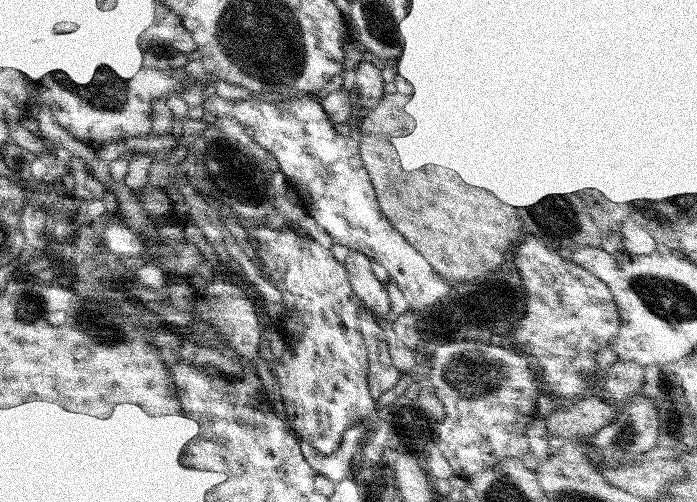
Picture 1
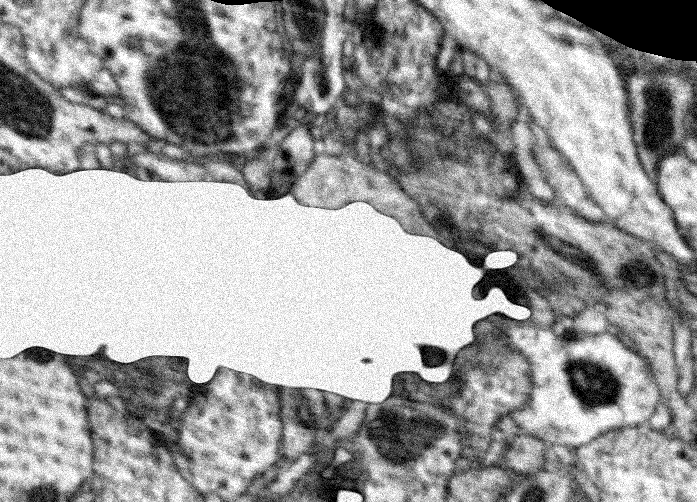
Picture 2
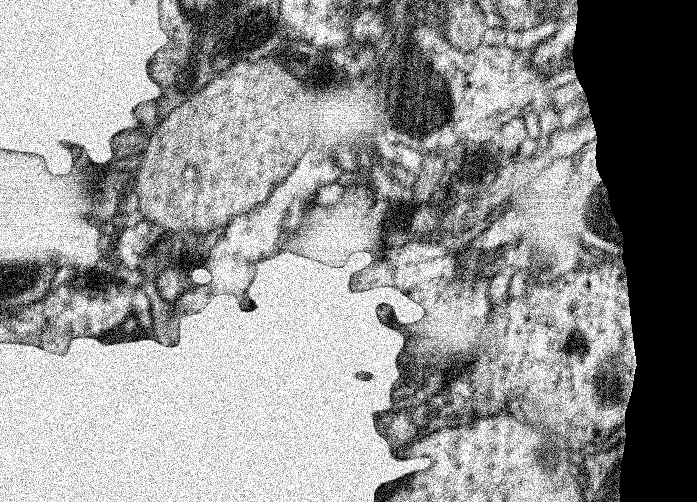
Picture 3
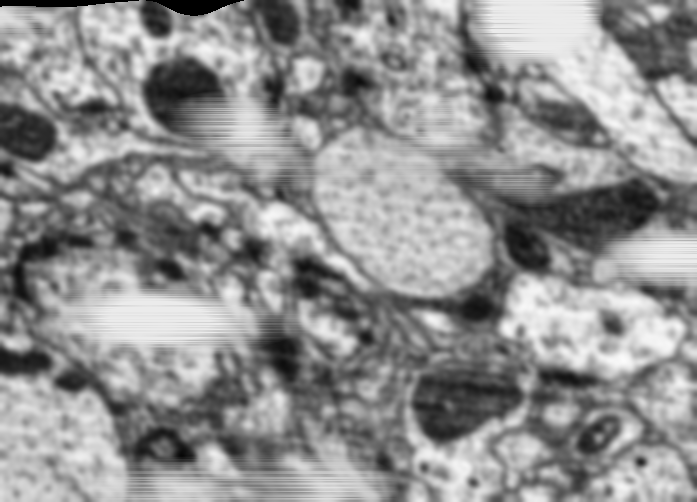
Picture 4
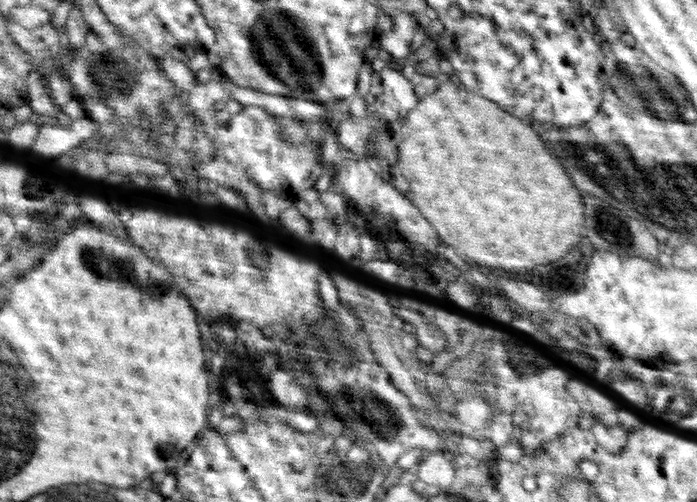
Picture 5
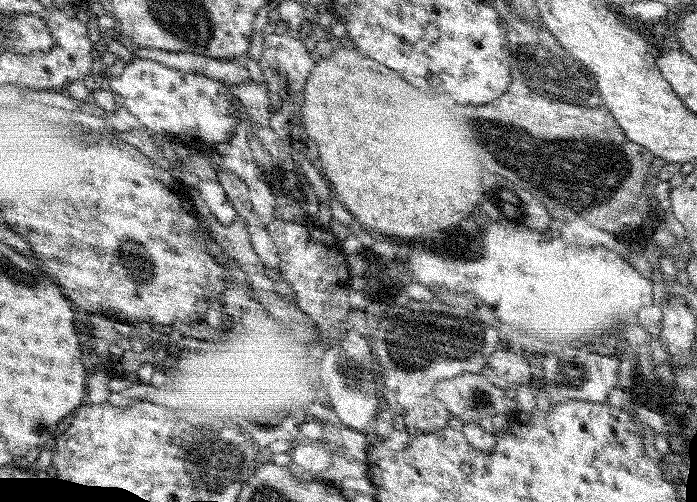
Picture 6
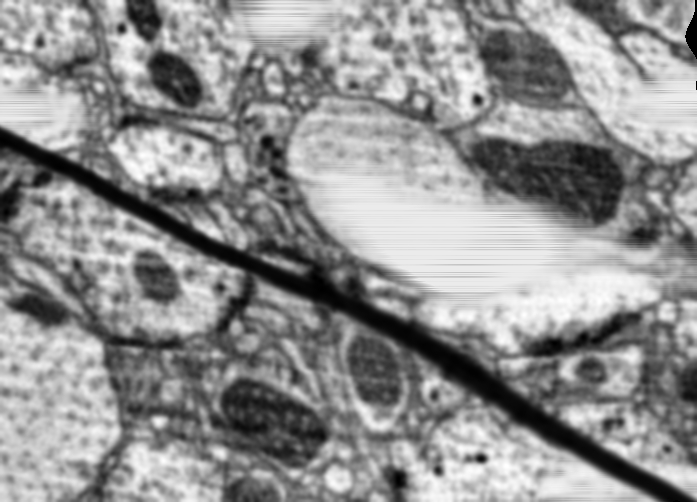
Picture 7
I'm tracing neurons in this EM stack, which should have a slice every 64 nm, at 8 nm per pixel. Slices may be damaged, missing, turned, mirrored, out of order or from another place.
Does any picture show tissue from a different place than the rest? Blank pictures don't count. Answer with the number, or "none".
none

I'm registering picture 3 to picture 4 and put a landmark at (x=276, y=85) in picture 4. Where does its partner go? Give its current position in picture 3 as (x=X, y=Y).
(x=91, y=276)

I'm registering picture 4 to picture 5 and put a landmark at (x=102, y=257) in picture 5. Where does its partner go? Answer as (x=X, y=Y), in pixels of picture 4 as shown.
(x=10, y=357)

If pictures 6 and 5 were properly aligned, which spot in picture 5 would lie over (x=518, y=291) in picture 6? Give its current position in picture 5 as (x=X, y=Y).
(x=633, y=321)

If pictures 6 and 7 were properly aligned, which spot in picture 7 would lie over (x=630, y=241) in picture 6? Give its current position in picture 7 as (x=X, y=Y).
(x=636, y=245)

